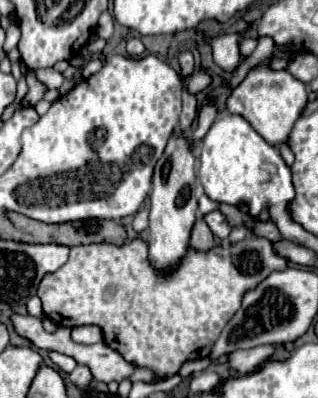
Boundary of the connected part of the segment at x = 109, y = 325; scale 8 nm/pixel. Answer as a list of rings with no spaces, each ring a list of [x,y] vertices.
[[[250,235],[238,243],[220,243],[204,253],[188,247],[176,267],[160,271],[148,259],[148,243],[136,237],[132,241],[128,239],[124,245],[92,243],[70,247],[70,259],[56,273],[46,273],[40,281],[38,297],[42,301],[44,315],[56,325],[98,325],[108,347],[116,349],[136,367],[150,367],[158,377],[164,377],[174,375],[182,363],[190,359],[208,357],[220,331],[240,307],[242,295],[248,289],[254,289],[264,277],[268,277],[268,273],[284,271],[286,267],[288,261],[276,253],[268,239]]]

